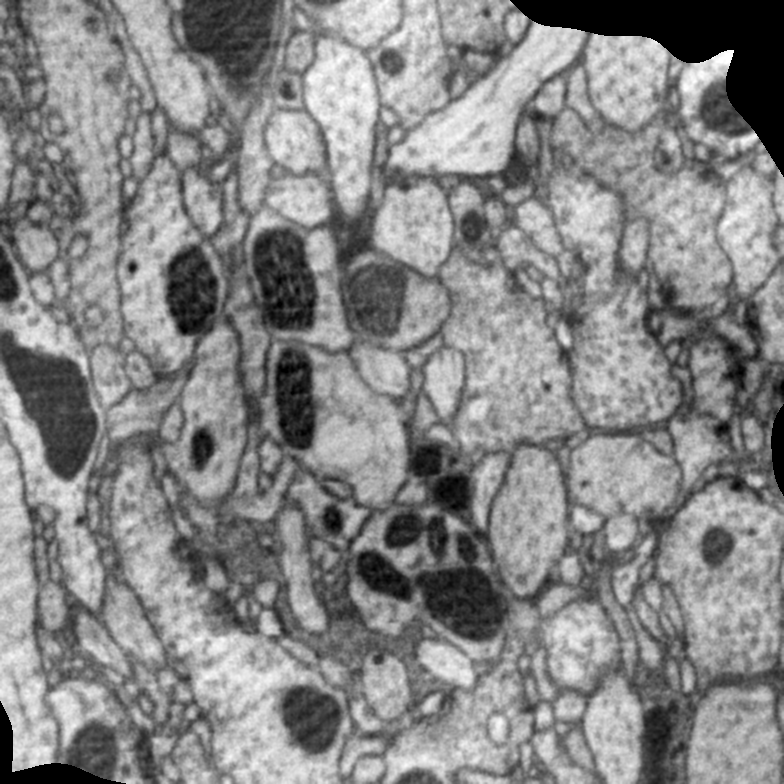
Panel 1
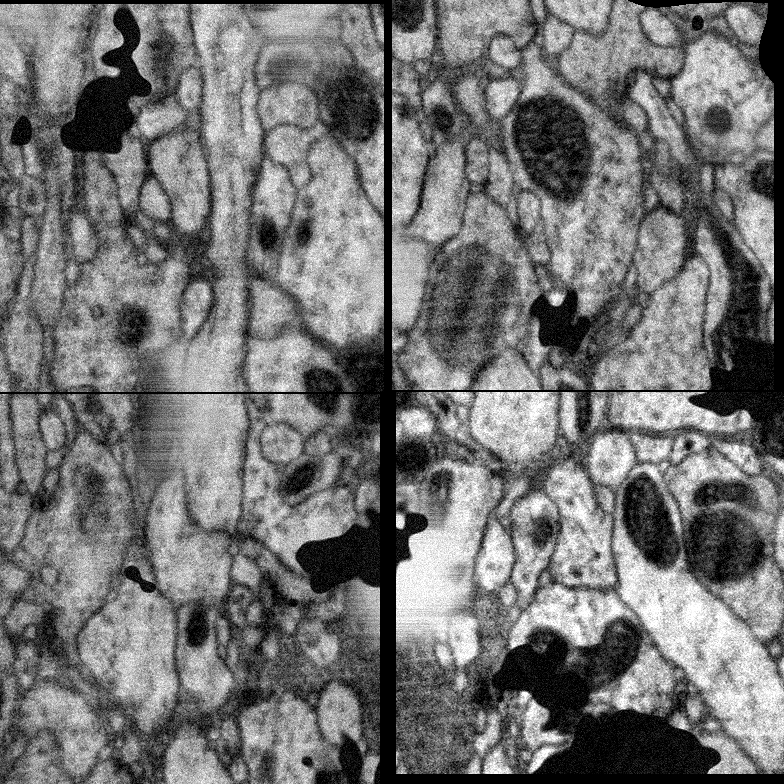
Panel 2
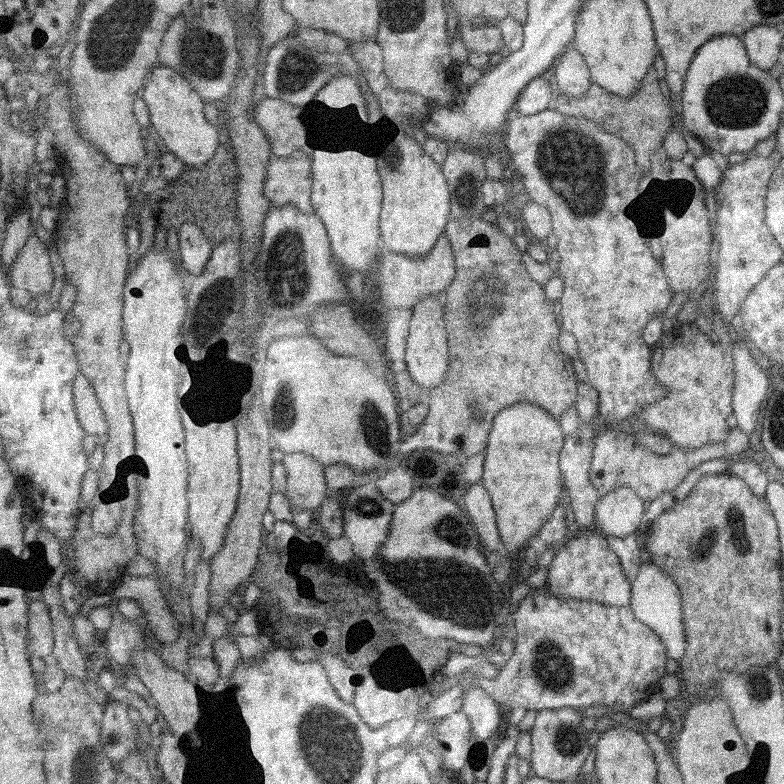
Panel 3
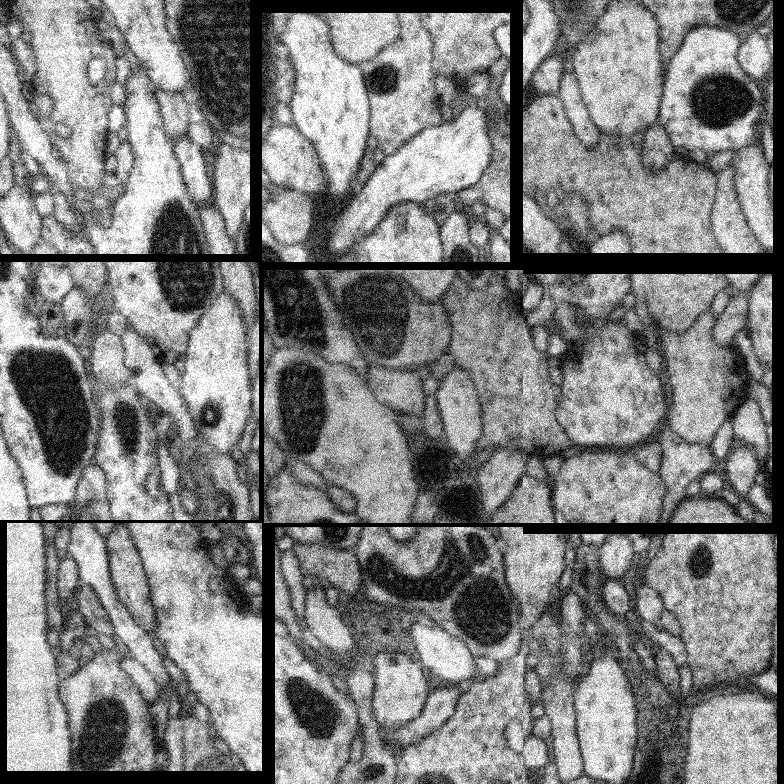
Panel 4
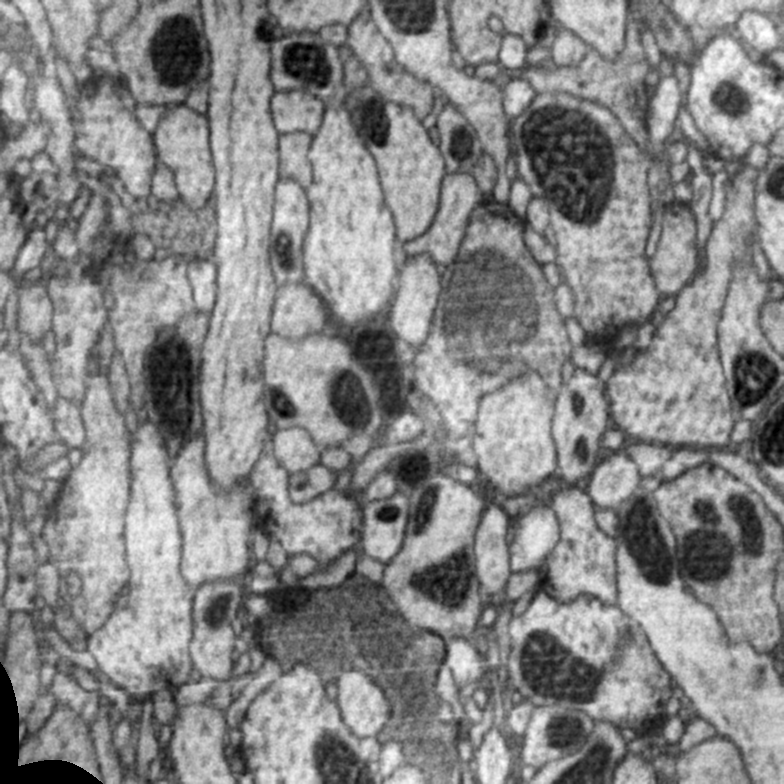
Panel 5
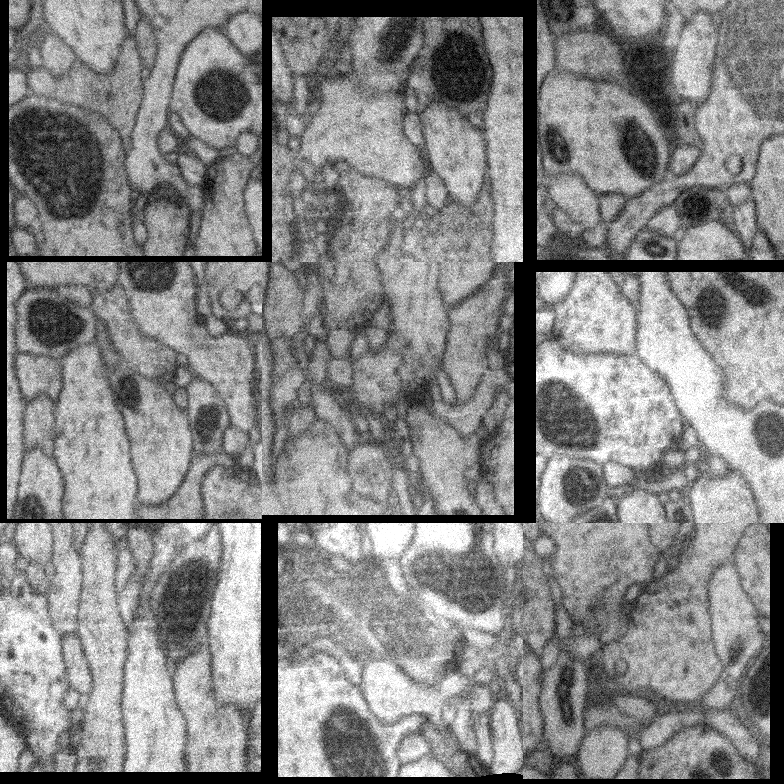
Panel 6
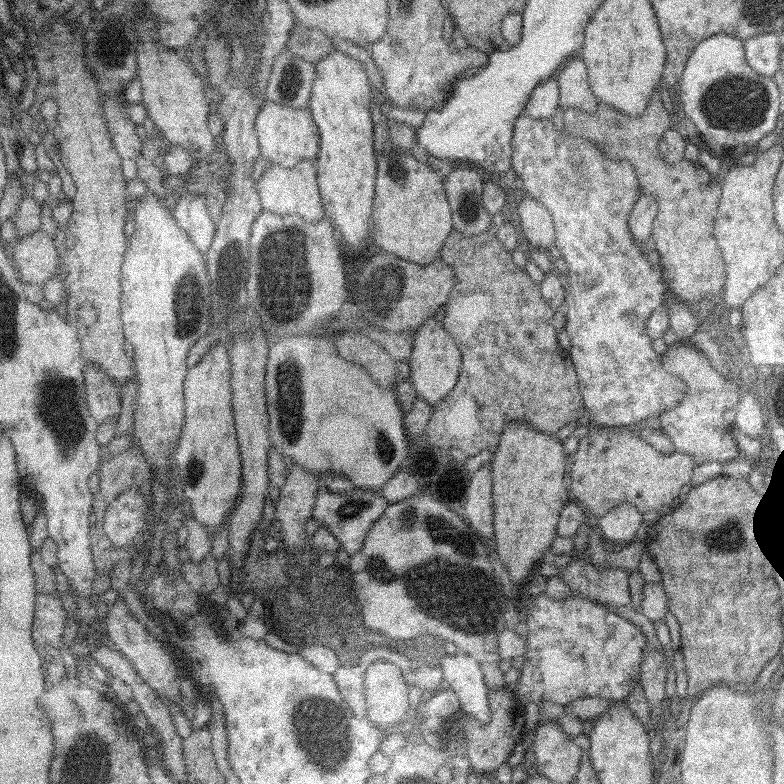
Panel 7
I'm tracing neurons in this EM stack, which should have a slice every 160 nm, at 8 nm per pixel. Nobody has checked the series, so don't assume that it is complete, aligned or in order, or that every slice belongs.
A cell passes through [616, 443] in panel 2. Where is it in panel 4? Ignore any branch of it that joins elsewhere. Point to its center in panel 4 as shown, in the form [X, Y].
[616, 551]

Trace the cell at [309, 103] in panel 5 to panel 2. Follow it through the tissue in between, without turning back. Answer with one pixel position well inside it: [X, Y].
[292, 105]

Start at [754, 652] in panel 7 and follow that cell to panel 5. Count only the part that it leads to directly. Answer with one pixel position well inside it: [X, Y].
[734, 576]

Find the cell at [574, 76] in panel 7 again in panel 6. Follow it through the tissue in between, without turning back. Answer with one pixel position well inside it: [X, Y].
[58, 56]

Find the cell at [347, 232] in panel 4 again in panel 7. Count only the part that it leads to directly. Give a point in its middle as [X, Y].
[475, 127]

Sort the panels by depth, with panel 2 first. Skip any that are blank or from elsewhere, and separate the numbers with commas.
2, 5, 6, 3, 7, 1, 4

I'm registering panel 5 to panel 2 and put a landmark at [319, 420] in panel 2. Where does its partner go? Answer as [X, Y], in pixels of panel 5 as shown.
[332, 418]

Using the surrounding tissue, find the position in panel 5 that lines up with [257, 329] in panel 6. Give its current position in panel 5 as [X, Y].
[512, 72]

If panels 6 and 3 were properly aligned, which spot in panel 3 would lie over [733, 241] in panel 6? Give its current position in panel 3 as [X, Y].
[458, 504]

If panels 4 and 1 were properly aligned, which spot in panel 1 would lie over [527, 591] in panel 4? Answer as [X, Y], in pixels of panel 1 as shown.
[534, 580]

